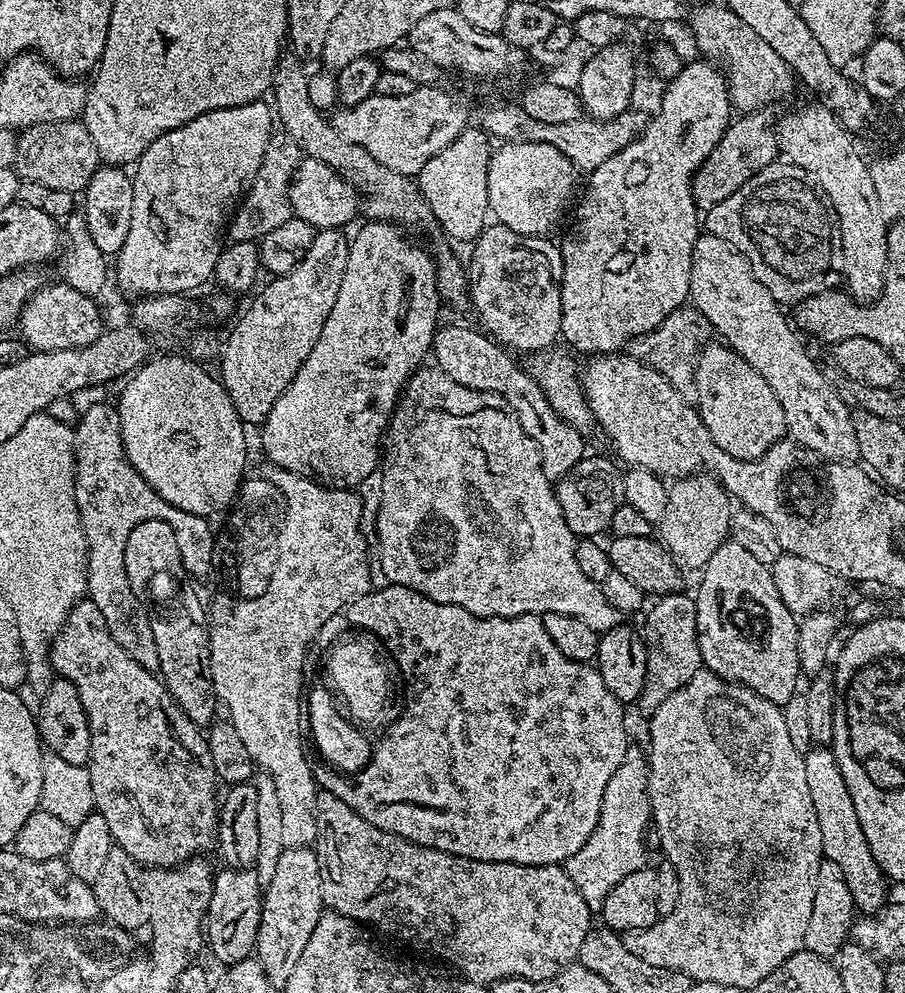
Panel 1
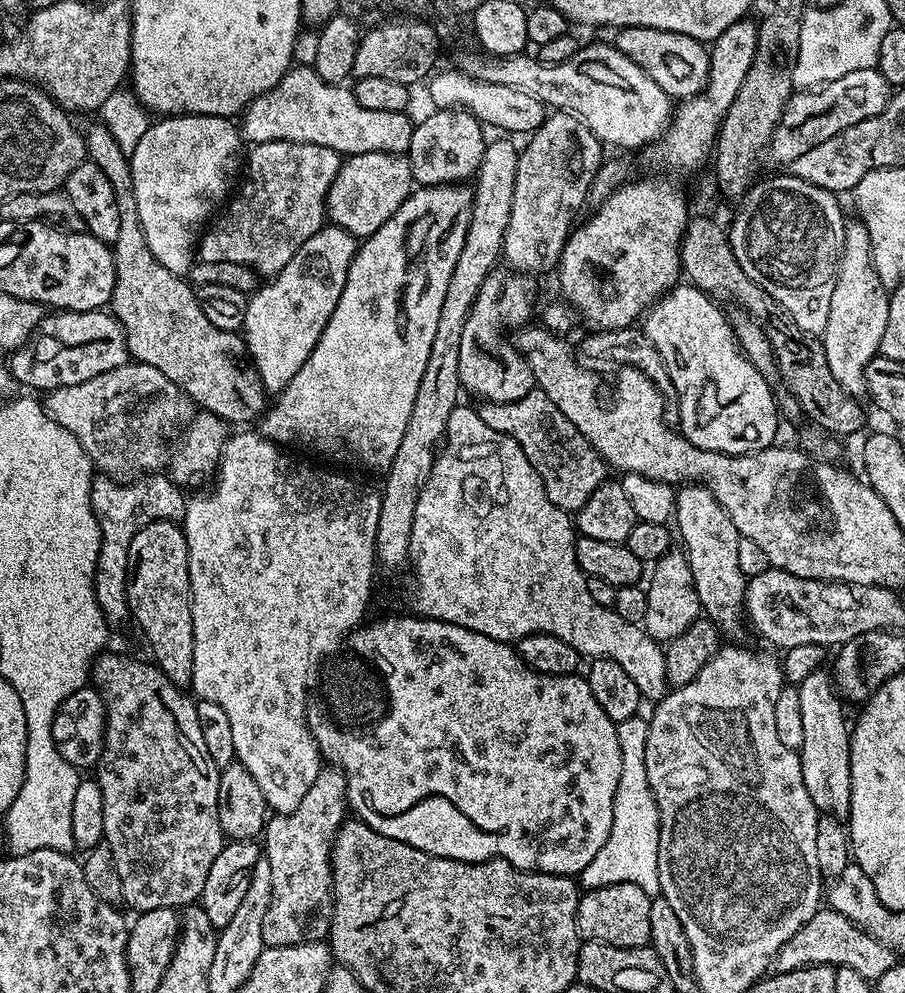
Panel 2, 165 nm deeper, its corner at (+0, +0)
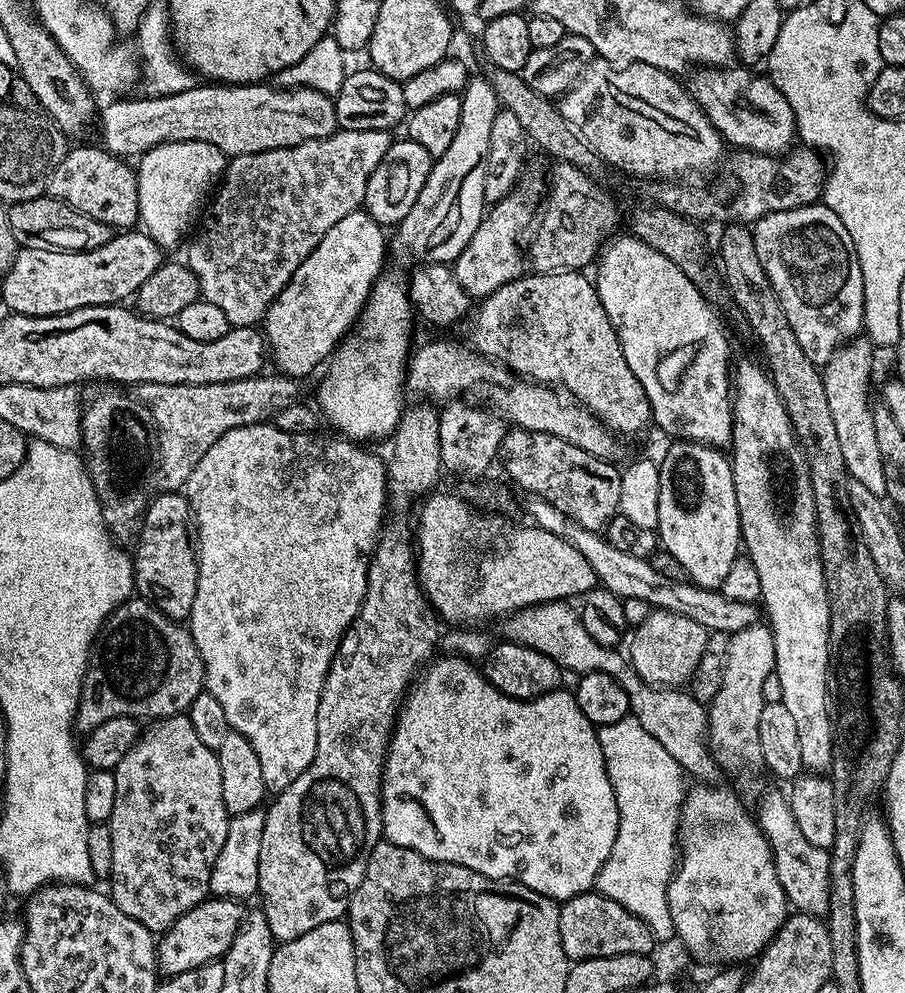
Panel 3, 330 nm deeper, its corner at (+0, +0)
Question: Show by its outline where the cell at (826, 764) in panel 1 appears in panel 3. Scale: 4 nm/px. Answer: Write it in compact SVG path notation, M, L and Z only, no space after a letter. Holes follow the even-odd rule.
M744 360L734 368L734 399L732 401L732 442L730 445L730 459L732 462L732 477L734 478L734 490L738 498L738 510L740 511L740 535L743 547L747 556L752 559L754 566L758 566L758 578L762 582L760 600L762 608L768 611L766 617L774 634L774 654L776 655L776 667L774 669L775 683L780 683L779 703L790 710L794 717L794 723L798 729L798 743L802 749L802 762L805 769L812 774L824 774L832 767L832 729L834 727L834 712L830 707L830 661L828 658L828 635L830 634L830 602L828 601L828 591L826 590L826 578L824 577L824 567L820 561L820 537L816 525L816 498L814 496L814 486L812 485L812 474L808 469L808 458L800 439L794 434L790 418L786 414L786 406L782 404L782 398L774 386L771 376L768 375L763 363L755 364L752 360ZM732 451L732 452L731 452ZM772 476L776 476L777 484L772 488Z

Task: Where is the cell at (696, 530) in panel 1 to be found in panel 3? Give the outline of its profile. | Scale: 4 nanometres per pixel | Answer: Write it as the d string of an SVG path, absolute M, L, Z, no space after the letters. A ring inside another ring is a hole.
M652 610L649 611L646 622L635 625L631 633L632 641L631 636L627 641L629 644L628 648L626 647L626 655L633 670L647 684L684 686L691 681L698 662L702 662L709 635L708 629L694 622L694 618L663 610Z

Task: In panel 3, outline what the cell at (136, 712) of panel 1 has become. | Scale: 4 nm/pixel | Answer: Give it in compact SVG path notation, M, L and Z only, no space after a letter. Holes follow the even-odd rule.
M187 714L156 718L149 724L152 725L141 731L139 740L134 746L130 746L130 750L124 755L122 762L118 762L118 766L114 769L114 810L112 819L107 821L114 838L110 895L112 901L118 906L118 910L122 910L122 914L130 914L130 918L134 918L134 922L142 922L142 926L146 926L153 934L162 934L179 916L186 914L186 910L190 910L195 904L201 904L209 895L210 874L214 862L218 858L218 850L222 850L222 842L226 842L226 830L230 817L222 802L222 770L219 755L213 748L205 746L200 741Z

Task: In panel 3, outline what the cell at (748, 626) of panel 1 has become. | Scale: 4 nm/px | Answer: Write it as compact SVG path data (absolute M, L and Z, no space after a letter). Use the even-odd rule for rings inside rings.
M676 440L664 452L664 457L659 457L660 466L660 489L658 490L658 533L659 543L662 545L663 551L674 554L674 558L678 558L678 562L682 562L682 570L685 577L691 583L696 584L699 588L719 589L722 582L726 582L726 573L730 570L730 565L736 561L736 557L742 552L742 537L740 535L740 511L738 510L738 498L734 490L734 478L732 477L731 459L721 449L713 448L710 444L699 444L693 440Z

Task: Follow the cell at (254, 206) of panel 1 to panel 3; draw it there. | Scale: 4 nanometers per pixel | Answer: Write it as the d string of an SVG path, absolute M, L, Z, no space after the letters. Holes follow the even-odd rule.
M340 128L321 140L307 140L298 146L231 157L207 205L203 217L204 229L191 237L192 245L191 240L187 245L186 263L198 278L201 297L214 302L214 306L226 314L231 327L259 325L306 254L322 242L322 234L326 234L334 222L342 222L346 214L357 211L363 205L366 182L370 182L374 166L382 162L382 154L390 150L393 139L393 133L388 130Z

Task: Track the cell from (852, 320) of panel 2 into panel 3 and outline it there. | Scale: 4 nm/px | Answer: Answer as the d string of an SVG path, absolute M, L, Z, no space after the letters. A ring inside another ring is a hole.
M849 339L823 365L822 375L826 386L826 402L830 402L830 414L834 418L842 458L846 458L848 475L862 482L862 486L866 486L866 490L871 490L875 496L883 497L886 493L886 470L882 470L882 450L878 446L878 430L874 430L874 404L868 401L872 352L873 345L867 339Z

